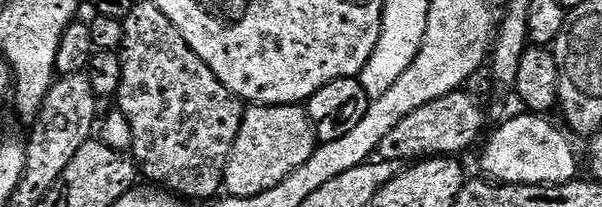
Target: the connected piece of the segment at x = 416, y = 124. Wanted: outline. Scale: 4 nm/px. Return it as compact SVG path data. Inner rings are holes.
M458 90L447 94L443 98L435 98L435 102L427 102L421 106L378 146L376 155L382 160L395 160L398 162L416 162L422 158L436 158L439 156L456 157L457 152L465 152L477 139L482 139L481 131L485 128L485 108L466 90Z

